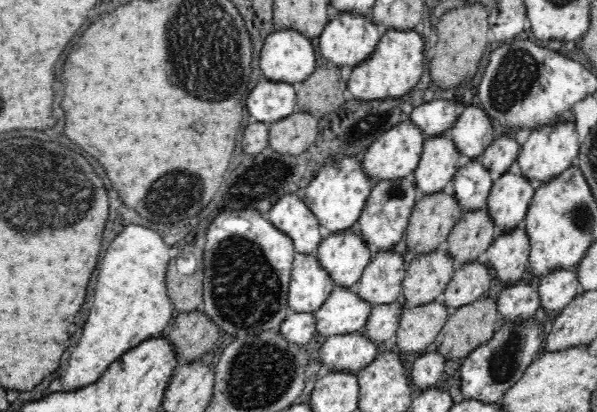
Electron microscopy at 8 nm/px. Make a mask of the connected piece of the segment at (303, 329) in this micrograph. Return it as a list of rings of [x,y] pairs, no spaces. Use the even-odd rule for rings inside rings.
[[[292,312],[277,330],[289,343],[307,346],[317,335],[316,318],[313,312]]]

